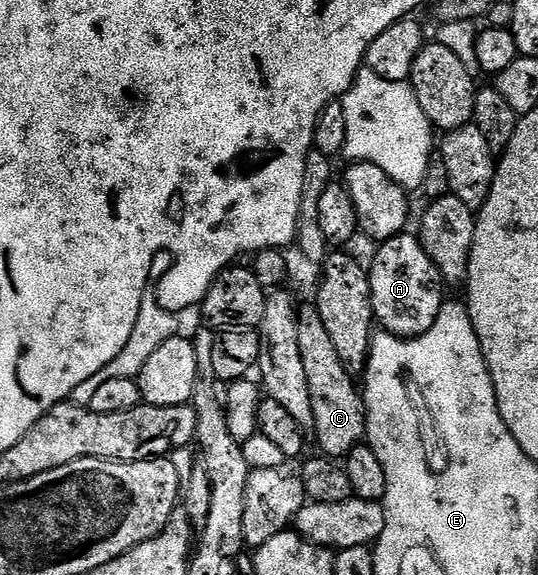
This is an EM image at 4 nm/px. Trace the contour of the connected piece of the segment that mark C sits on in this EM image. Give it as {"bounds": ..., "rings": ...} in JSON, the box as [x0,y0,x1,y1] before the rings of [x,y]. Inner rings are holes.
{"bounds":[298,306,366,457],"rings":[[[317,306],[302,307],[298,313],[298,332],[300,333],[300,361],[304,361],[304,373],[308,377],[308,397],[312,397],[312,417],[314,426],[312,434],[318,438],[318,447],[323,456],[344,457],[352,448],[359,446],[366,438],[366,400],[355,380],[340,365],[340,357],[332,345],[332,336],[320,319]]]}

